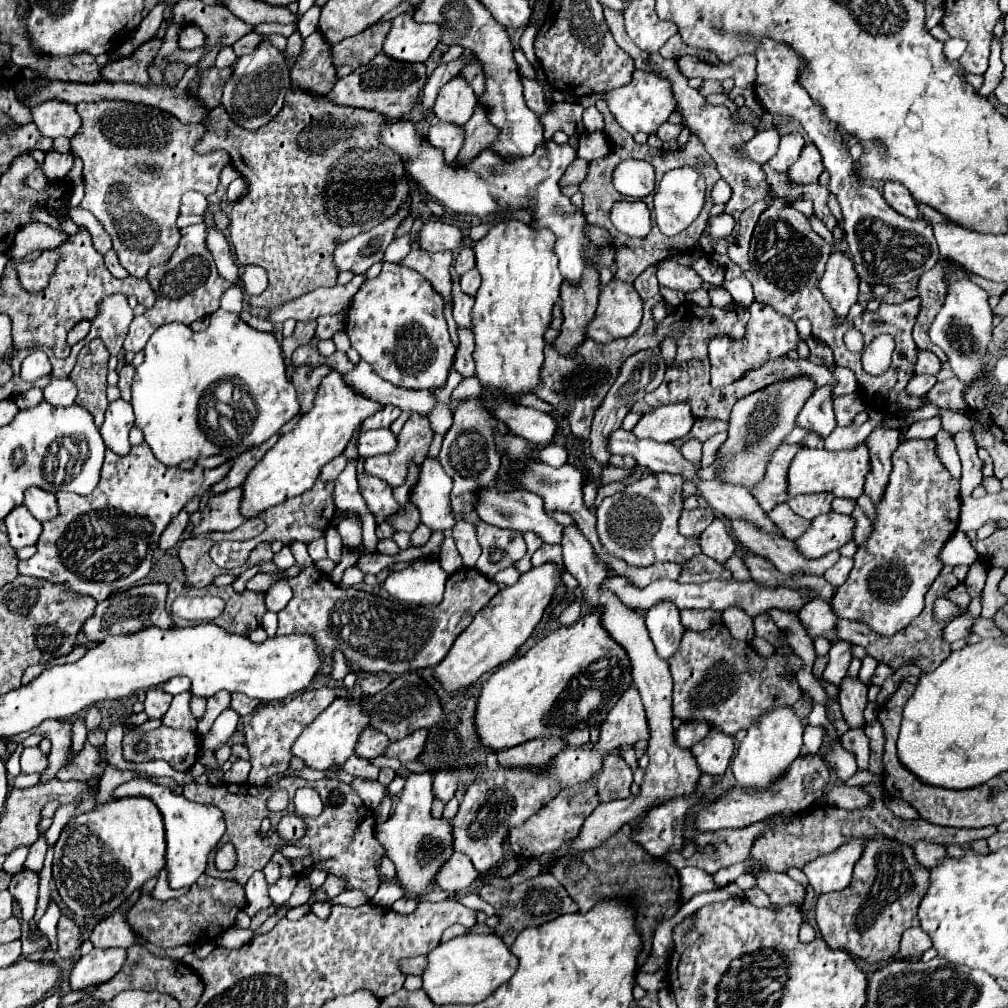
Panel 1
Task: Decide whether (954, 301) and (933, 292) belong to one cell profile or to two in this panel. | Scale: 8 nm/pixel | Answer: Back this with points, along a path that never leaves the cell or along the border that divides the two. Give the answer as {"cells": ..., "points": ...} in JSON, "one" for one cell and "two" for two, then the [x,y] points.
{"cells":"two","points":[[941,260],[946,263],[943,272],[946,296],[941,310],[939,310],[933,325],[930,327],[929,338],[934,345],[941,348],[947,355]]}

